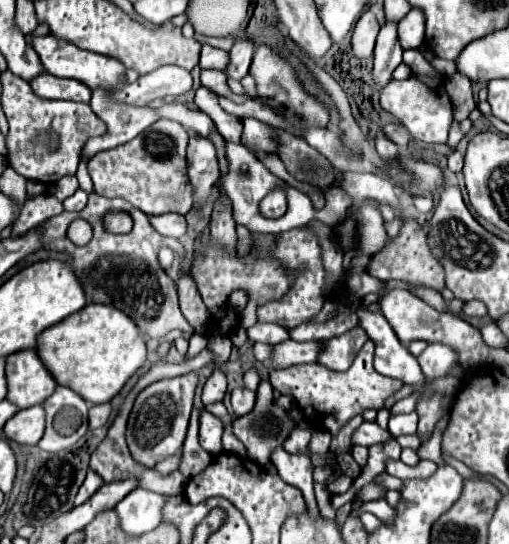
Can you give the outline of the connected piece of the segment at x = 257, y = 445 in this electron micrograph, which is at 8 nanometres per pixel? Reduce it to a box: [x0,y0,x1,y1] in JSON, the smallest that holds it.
[232,380,296,464]

